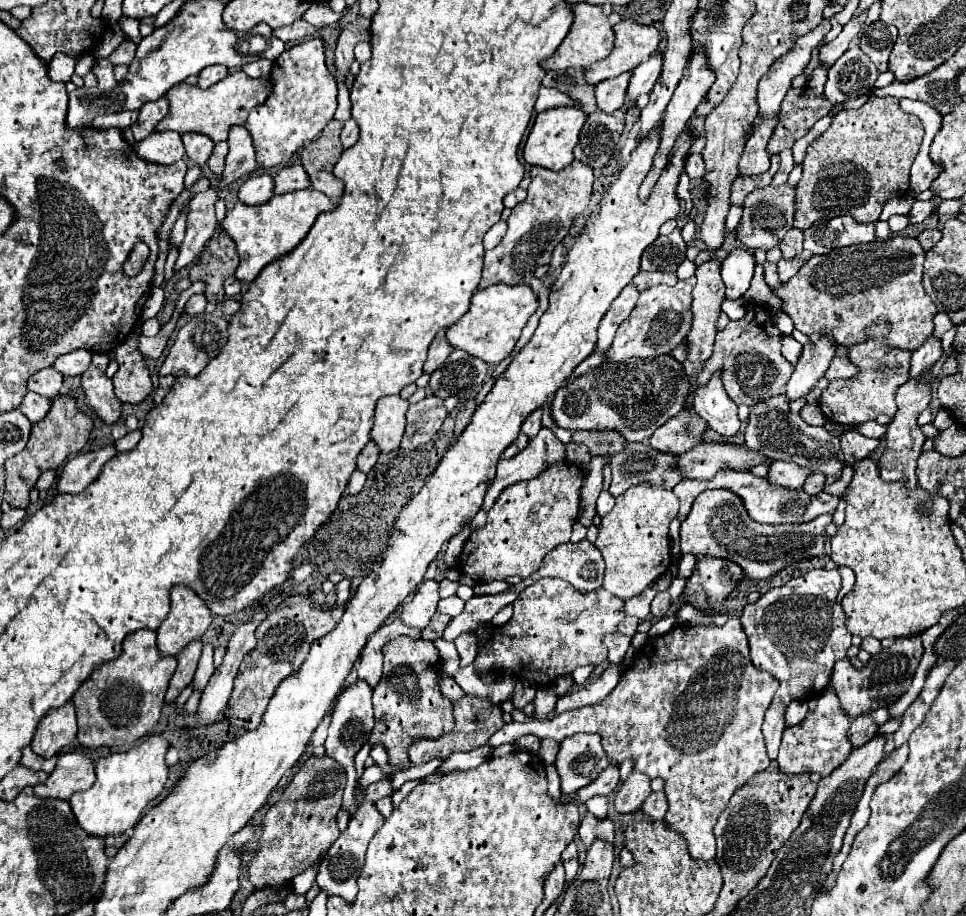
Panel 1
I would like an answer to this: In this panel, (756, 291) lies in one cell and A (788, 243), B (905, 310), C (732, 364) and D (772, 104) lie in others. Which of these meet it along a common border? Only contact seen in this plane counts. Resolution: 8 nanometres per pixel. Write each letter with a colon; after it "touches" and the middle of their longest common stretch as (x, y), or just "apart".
A: apart
B: touches (777, 297)
C: touches (762, 307)
D: apart

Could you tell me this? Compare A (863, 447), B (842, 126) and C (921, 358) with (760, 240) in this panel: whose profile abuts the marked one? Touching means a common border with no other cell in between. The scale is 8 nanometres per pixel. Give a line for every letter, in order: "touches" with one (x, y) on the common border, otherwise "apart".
A: apart
B: touches (794, 206)
C: apart

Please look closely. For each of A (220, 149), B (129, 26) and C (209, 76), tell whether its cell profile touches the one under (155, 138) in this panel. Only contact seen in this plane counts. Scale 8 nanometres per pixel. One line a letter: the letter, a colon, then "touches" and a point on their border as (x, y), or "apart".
A: apart
B: apart
C: apart

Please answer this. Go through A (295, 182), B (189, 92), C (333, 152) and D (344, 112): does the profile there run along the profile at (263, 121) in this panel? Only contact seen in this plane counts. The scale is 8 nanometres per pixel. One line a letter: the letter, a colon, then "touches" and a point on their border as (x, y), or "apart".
A: touches (284, 164)
B: touches (262, 103)
C: touches (314, 140)
D: touches (337, 99)

